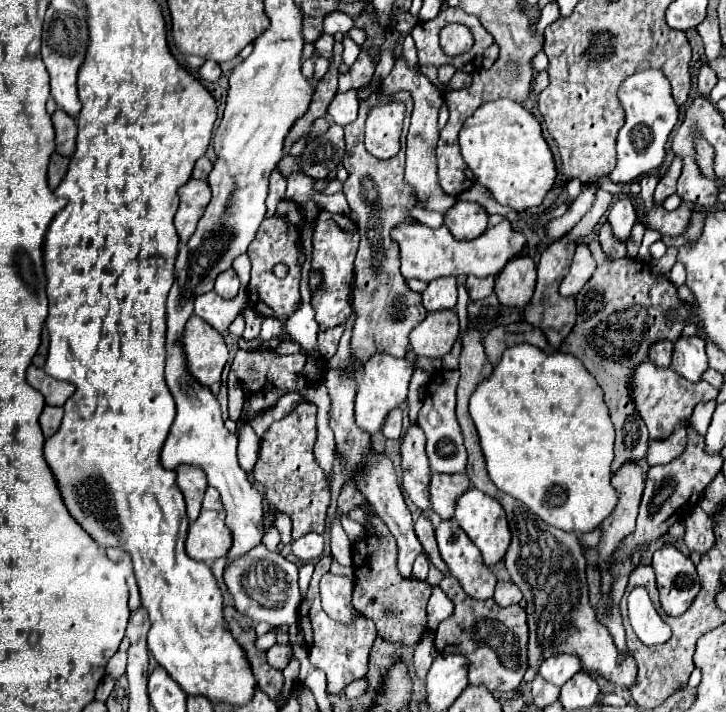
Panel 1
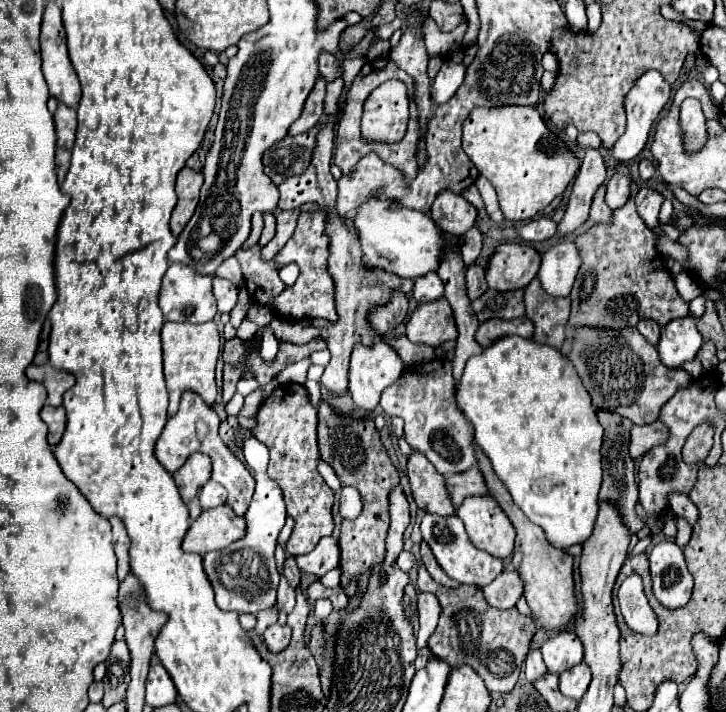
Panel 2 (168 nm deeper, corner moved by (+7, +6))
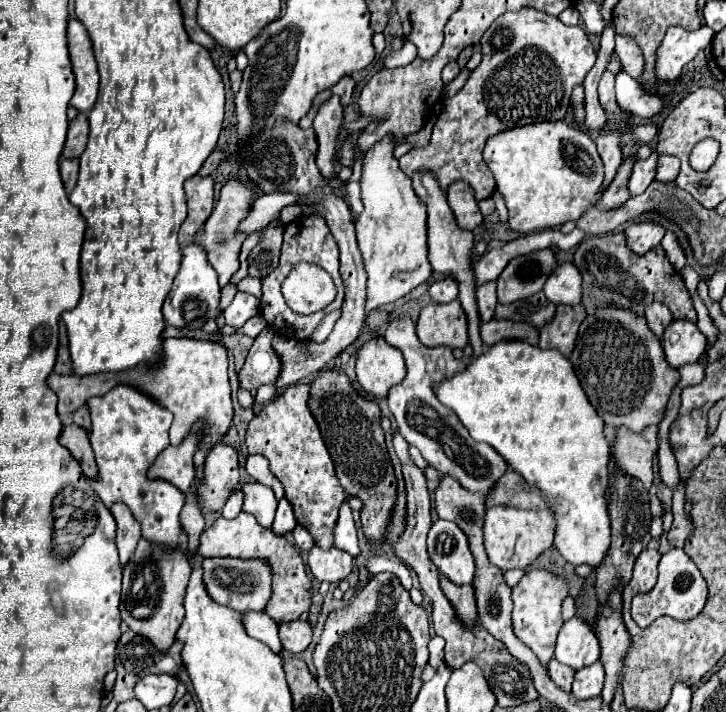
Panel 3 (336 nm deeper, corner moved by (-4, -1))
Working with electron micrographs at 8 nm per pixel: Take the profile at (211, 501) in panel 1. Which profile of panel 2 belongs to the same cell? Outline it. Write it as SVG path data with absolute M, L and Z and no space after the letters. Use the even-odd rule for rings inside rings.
M208 481L204 487L202 487L202 493L200 493L200 503L204 509L212 509L212 507L218 507L218 505L224 505L226 503L226 489L222 485L218 485L216 481Z

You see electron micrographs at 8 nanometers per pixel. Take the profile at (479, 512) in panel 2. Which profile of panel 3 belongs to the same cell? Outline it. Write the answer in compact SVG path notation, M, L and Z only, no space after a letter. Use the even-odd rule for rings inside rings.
M493 506L485 510L483 546L489 562L501 570L529 566L543 550L551 548L553 534L555 534L555 520L547 510L519 510L509 506Z

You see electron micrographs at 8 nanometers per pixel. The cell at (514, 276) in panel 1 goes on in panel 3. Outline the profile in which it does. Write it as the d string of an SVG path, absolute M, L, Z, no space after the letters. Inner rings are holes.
M551 248L513 258L497 278L499 302L509 304L537 294L555 268L557 262Z

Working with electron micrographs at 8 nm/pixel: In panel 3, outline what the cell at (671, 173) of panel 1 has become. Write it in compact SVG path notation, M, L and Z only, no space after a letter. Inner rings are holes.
M633 222L623 224L621 230L627 236L627 244L635 254L643 254L655 246L659 246L661 238L665 236L665 228L657 222Z

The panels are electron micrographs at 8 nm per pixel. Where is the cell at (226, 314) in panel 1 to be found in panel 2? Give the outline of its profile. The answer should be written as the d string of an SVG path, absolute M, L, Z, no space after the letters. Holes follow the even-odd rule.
M170 263L160 289L160 309L166 321L176 321L176 323L212 321L216 315L216 299L212 295L212 277L198 273L196 269L184 263Z

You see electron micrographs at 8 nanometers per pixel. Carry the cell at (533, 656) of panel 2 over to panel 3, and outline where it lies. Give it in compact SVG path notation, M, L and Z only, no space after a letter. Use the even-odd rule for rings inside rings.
M531 570L527 572L519 584L513 586L513 630L521 642L525 642L541 664L549 664L555 650L555 638L563 626L561 618L561 602L567 596L567 582L561 576L555 576L547 570Z

